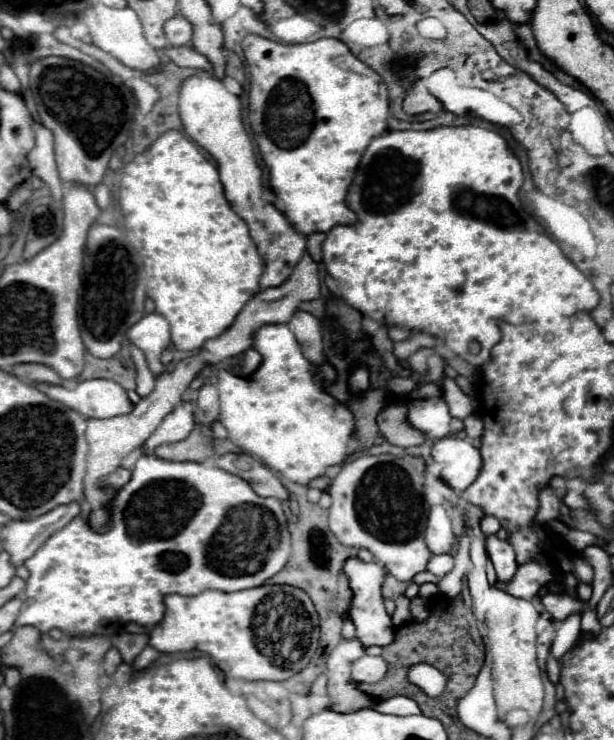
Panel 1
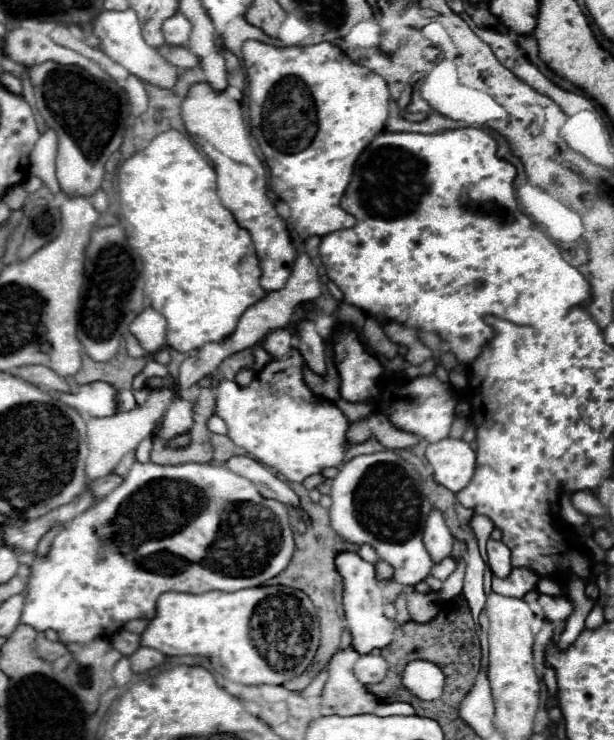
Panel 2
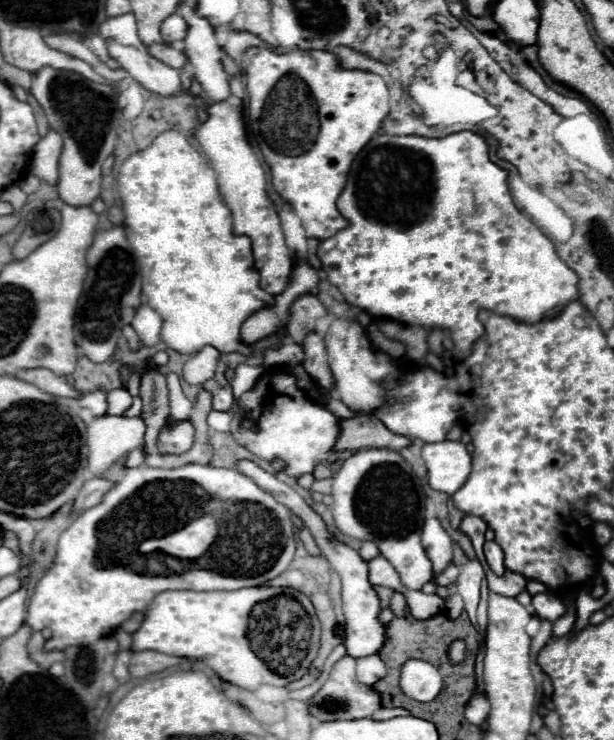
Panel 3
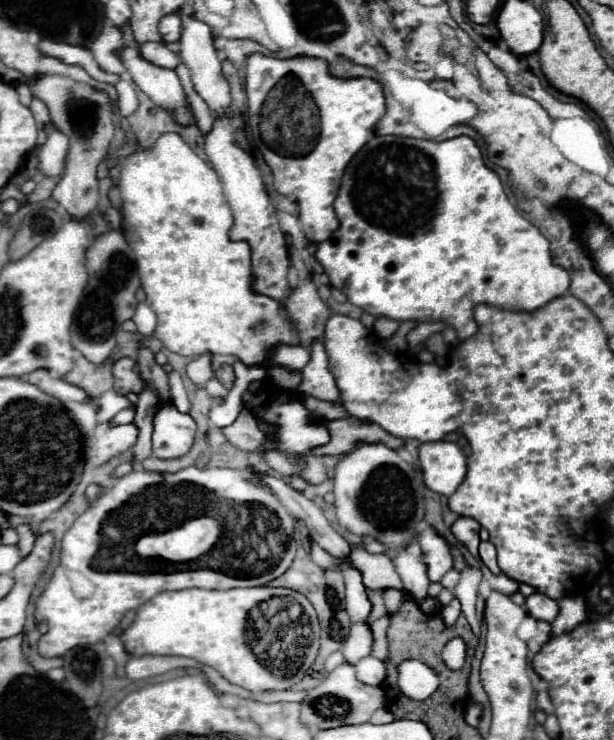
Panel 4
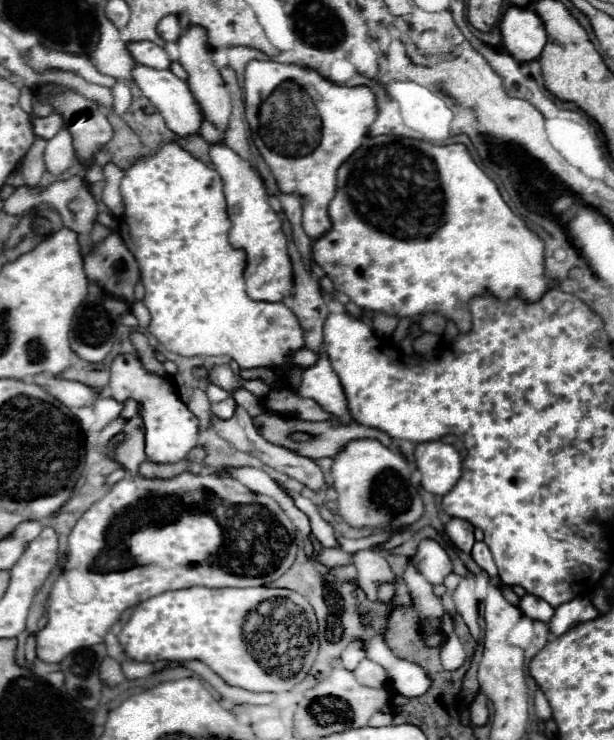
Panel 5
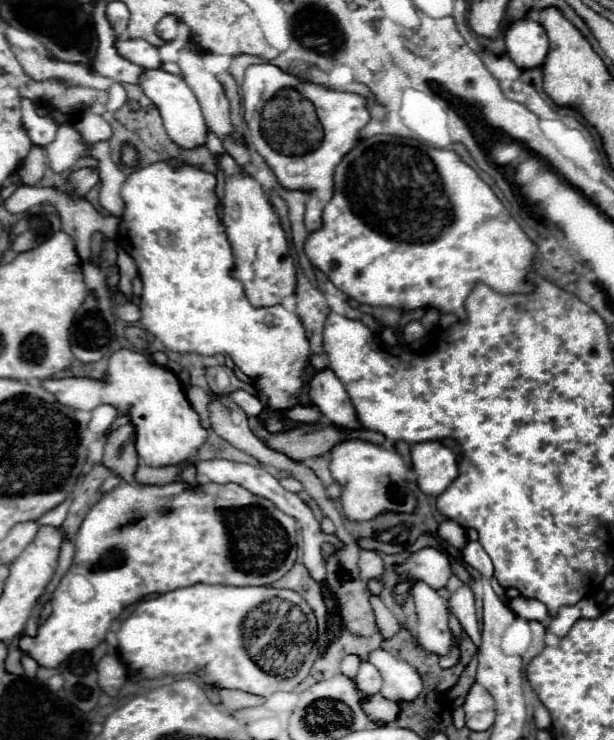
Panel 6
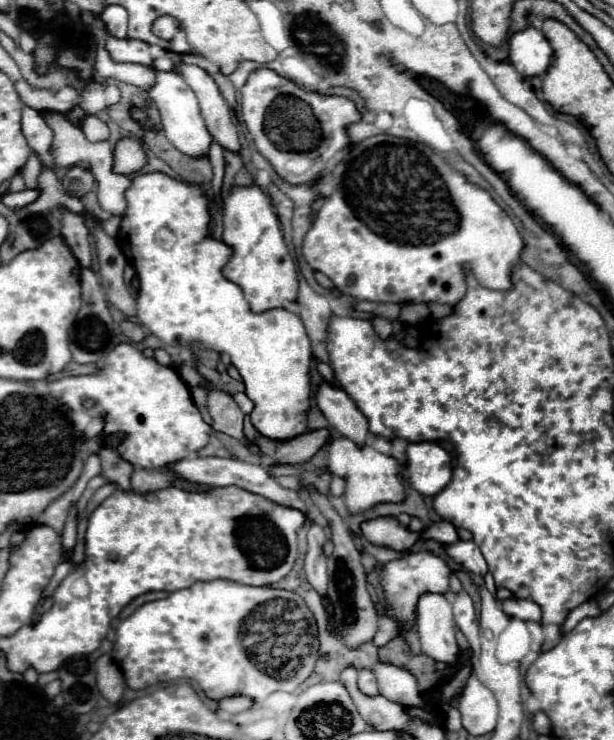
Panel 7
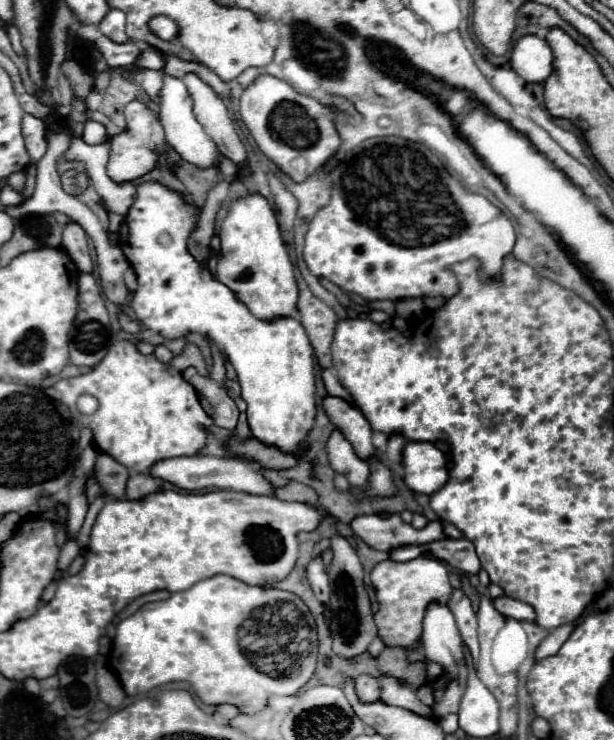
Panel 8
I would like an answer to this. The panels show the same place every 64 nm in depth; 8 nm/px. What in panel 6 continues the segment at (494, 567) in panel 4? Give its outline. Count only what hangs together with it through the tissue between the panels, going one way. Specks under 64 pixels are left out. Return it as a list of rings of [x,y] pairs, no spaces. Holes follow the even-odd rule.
[[[470,542],[464,550],[462,550],[462,556],[464,560],[474,566],[484,578],[492,578],[494,574],[494,566],[492,566],[492,560],[490,556],[486,554],[486,550],[478,544],[478,542]]]

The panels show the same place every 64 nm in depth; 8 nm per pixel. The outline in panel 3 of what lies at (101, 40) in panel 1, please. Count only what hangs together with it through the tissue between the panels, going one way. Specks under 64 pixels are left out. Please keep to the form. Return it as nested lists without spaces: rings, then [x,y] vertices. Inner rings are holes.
[[[120,14],[120,16],[112,16],[106,18],[100,24],[100,36],[106,40],[108,46],[108,54],[110,58],[114,58],[136,82],[140,82],[146,90],[162,94],[162,96],[174,96],[180,90],[180,72],[176,68],[170,68],[168,64],[162,64],[158,58],[150,56],[148,46],[142,44],[142,40],[138,38],[138,30],[136,30],[136,20],[134,14]]]

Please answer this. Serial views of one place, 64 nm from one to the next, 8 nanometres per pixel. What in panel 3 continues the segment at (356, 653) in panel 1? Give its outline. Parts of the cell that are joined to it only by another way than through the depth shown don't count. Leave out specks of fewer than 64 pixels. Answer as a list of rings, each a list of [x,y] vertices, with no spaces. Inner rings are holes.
[[[342,656],[334,664],[326,684],[310,700],[312,716],[316,716],[322,722],[328,722],[328,720],[354,720],[354,718],[370,718],[380,708],[380,694],[374,688],[370,688],[366,684],[360,684],[356,680],[354,664],[356,664],[356,658],[352,658],[352,656]]]

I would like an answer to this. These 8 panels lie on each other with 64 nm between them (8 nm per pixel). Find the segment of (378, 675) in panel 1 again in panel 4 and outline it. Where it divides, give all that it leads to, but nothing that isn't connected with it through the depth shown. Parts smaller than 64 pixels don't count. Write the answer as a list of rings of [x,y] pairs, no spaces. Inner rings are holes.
[[[366,656],[356,664],[356,676],[364,684],[380,686],[382,680],[386,678],[386,666],[382,660],[378,660],[374,656]]]

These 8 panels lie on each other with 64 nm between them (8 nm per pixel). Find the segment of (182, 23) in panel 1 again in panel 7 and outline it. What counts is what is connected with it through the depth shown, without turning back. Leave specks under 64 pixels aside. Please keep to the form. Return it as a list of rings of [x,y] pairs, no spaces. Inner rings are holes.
[[[160,16],[160,18],[154,22],[152,30],[154,30],[156,36],[160,36],[160,38],[164,38],[164,40],[172,40],[174,34],[176,34],[176,30],[178,30],[178,22],[176,22],[172,16]]]

